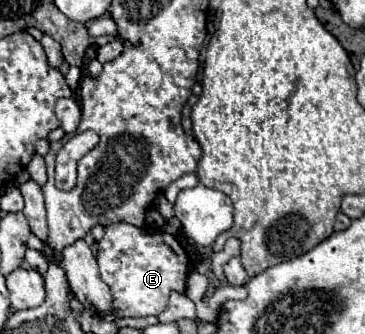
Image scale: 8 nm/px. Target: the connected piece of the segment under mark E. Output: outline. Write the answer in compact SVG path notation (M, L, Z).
M110 223L98 241L96 253L100 277L110 287L120 317L158 315L168 305L170 293L186 291L188 255L180 243L166 231L148 231L130 223Z

